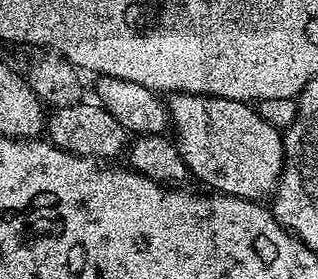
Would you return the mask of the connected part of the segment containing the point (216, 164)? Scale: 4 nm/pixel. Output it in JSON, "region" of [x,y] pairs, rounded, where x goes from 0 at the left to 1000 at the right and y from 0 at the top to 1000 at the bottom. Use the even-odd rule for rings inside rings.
{"region":[[[572,330],[541,333],[519,376],[535,448],[553,466],[550,527],[610,649],[642,652],[642,670],[673,692],[736,710],[827,717],[862,685],[890,613],[890,487],[858,444],[821,430],[799,376]]]}

